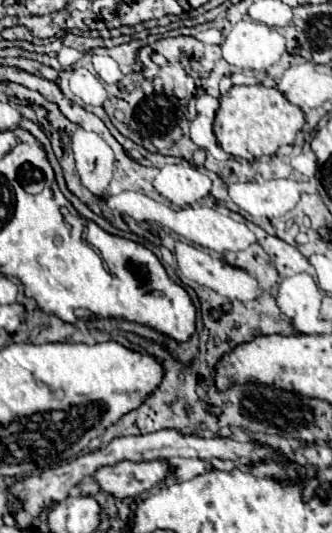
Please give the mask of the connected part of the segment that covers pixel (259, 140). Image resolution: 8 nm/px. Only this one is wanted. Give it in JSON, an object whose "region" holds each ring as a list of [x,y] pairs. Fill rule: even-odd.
{"region":[[[261,83],[255,85],[237,85],[227,91],[221,99],[213,131],[219,145],[233,157],[259,157],[273,155],[279,147],[291,145],[295,135],[301,131],[305,117],[297,105],[285,101],[283,93]]]}

